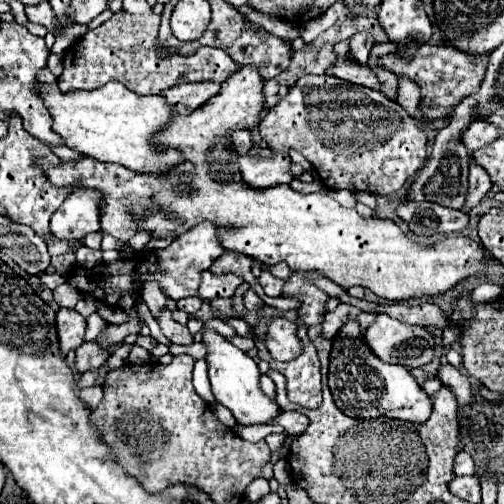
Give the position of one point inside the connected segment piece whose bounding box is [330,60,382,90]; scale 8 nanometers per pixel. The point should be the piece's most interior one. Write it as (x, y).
(362, 75)

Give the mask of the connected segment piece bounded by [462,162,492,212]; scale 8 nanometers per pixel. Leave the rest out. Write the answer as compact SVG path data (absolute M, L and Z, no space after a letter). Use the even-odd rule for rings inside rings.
M470 164L470 190L468 190L468 198L466 198L466 206L462 208L464 212L470 212L486 192L490 192L492 182L490 176L486 176L486 170L478 164Z

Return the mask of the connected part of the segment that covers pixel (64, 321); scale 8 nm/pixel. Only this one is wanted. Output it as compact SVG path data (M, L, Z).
M60 308L56 312L56 326L58 326L58 338L60 338L62 354L76 350L84 342L86 318L80 312L70 310L70 308Z

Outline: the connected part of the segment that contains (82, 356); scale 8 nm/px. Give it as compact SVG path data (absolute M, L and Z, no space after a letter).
M96 340L84 342L76 350L76 370L82 374L92 368L100 368L108 360L108 356L110 356L110 352L106 348L102 348Z

